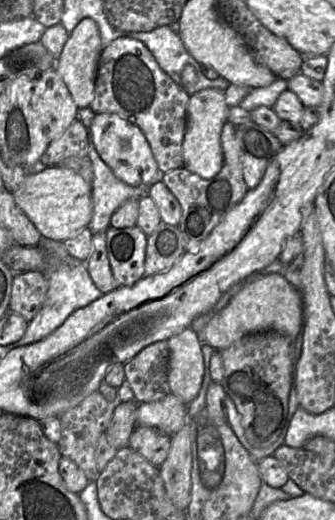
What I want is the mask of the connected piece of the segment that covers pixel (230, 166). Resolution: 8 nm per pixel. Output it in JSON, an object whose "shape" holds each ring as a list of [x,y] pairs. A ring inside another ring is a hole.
{"shape":[[[226,122],[221,132],[223,165],[221,170],[210,179],[204,179],[192,173],[184,166],[161,174],[162,182],[179,201],[181,219],[178,228],[184,239],[184,251],[197,252],[200,243],[222,221],[225,215],[242,201],[248,192],[241,164],[241,151],[235,135],[236,126]]]}

